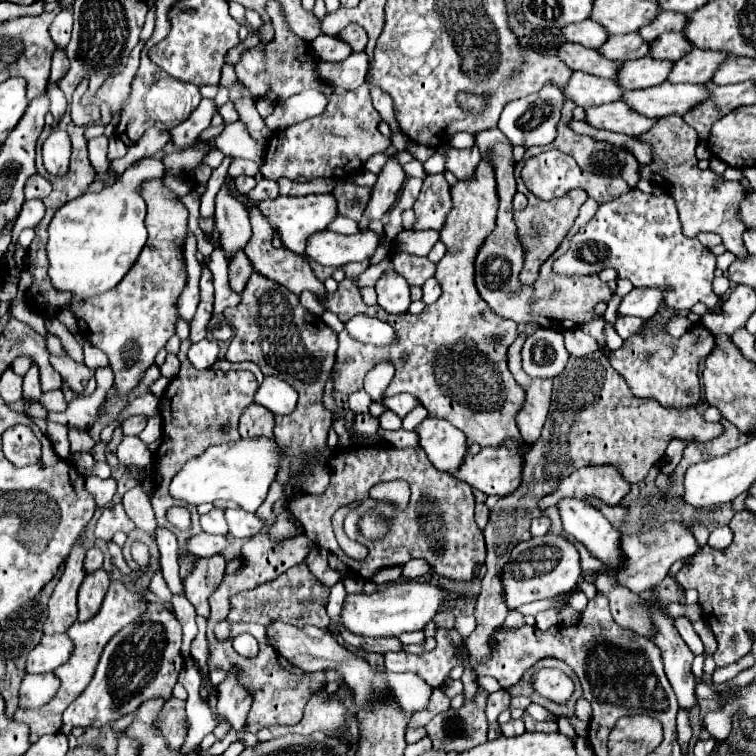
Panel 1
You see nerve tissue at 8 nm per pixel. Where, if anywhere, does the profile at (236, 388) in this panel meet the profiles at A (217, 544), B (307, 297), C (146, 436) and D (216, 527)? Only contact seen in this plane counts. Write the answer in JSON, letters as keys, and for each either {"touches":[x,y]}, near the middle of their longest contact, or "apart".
{"A":{"touches":[188,539]},"B":"apart","C":{"touches":[161,424]},"D":{"touches":[199,523]}}

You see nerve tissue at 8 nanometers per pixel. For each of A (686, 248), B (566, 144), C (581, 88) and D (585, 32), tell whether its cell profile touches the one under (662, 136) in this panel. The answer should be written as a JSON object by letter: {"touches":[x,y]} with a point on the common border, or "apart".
{"A":{"touches":[678,216]},"B":{"touches":[637,171]},"C":"apart","D":"apart"}

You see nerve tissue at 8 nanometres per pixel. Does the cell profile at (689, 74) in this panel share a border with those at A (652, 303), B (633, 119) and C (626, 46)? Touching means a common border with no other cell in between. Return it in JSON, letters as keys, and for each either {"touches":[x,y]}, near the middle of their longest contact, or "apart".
{"A":"apart","B":"apart","C":"apart"}

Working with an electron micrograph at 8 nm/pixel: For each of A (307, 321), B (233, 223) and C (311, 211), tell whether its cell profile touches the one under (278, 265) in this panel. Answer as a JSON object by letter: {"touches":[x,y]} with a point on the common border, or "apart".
{"A":{"touches":[276,282]},"B":{"touches":[250,230]},"C":{"touches":[265,219]}}

